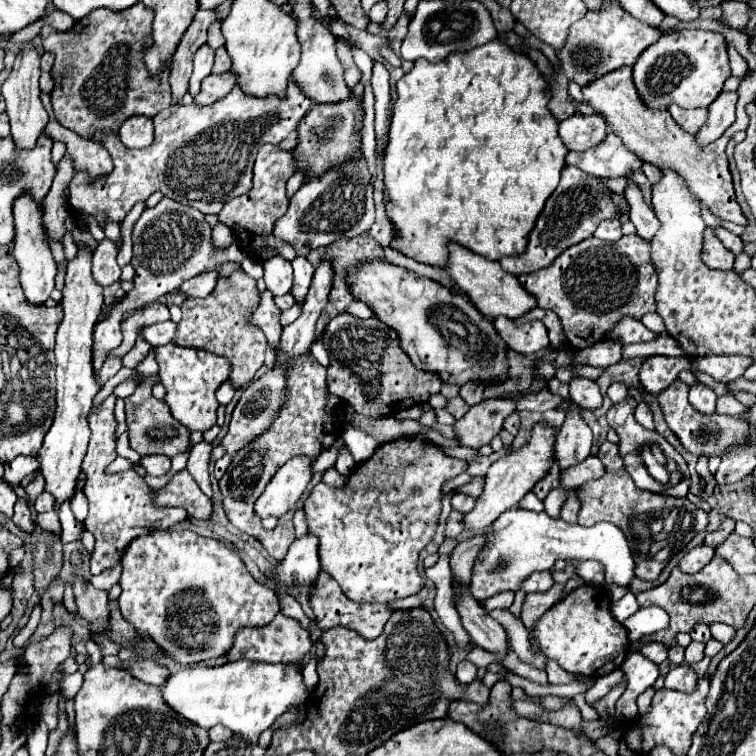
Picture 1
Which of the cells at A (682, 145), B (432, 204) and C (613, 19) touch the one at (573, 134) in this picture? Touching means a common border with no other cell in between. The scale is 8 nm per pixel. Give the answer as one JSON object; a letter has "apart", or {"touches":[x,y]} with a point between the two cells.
{"A":{"touches":[603,118]},"B":{"touches":[561,138]},"C":{"touches":[568,117]}}

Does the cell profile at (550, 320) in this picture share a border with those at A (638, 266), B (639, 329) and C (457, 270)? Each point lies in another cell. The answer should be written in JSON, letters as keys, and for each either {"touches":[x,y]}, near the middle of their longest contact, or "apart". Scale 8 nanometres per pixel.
{"A":{"touches":[558,320]},"B":"apart","C":{"touches":[526,313]}}

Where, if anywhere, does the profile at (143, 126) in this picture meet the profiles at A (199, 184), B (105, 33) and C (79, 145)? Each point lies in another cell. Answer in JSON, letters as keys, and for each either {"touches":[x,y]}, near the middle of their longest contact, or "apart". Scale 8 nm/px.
{"A":{"touches":[139,148]},"B":{"touches":[131,116]},"C":"apart"}

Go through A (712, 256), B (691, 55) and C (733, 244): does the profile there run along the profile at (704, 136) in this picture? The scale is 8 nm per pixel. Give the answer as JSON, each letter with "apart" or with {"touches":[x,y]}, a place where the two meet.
{"A":"apart","B":{"touches":[715,98]},"C":"apart"}

